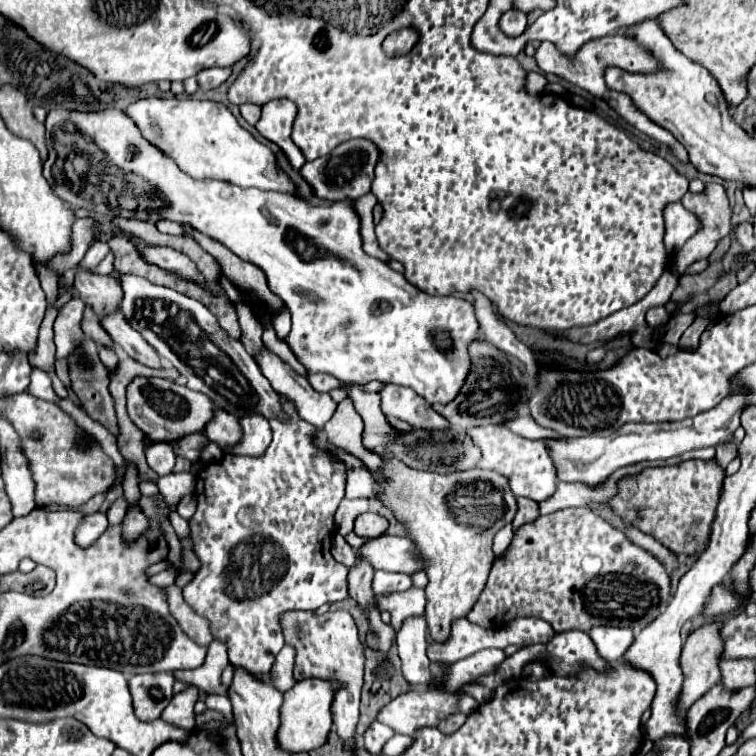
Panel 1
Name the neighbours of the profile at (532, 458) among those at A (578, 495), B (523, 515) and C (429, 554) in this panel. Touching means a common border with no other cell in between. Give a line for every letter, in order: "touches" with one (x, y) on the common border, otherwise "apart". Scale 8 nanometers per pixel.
A: touches (551, 495)
B: touches (527, 497)
C: touches (502, 475)

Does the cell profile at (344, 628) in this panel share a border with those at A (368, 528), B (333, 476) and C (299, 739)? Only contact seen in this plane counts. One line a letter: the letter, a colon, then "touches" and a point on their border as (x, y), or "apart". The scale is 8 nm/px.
A: apart
B: touches (306, 609)
C: touches (333, 693)

